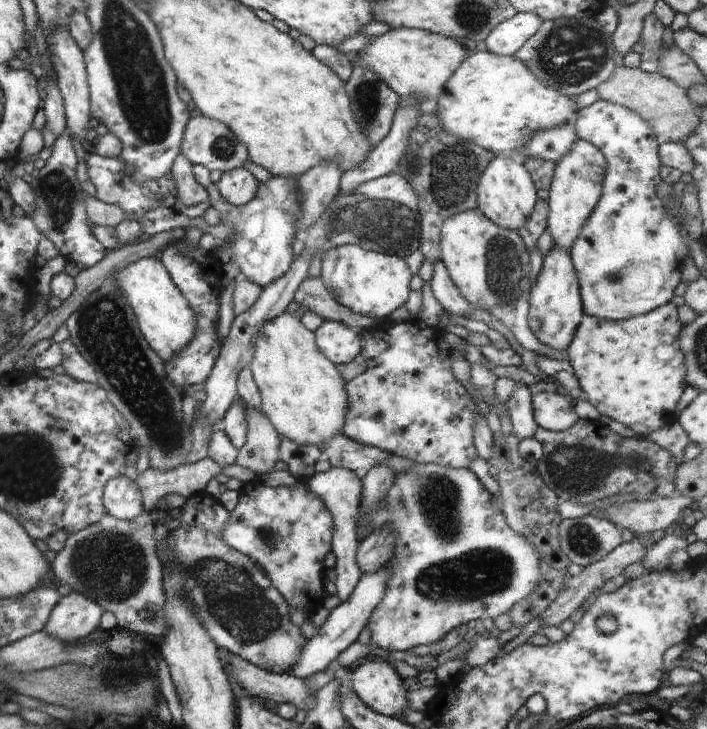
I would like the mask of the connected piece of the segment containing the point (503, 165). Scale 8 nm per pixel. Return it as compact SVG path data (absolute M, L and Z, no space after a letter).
M496 154L477 182L477 208L500 228L518 232L524 226L526 220L530 218L538 200L534 182L532 182L530 173L524 168L522 161L516 162L510 160L510 157L506 155Z

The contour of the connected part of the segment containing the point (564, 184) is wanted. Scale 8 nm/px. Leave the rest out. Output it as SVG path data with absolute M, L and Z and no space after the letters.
M578 139L574 148L555 164L555 171L550 185L550 196L548 199L548 222L546 227L552 234L553 244L562 250L570 250L574 240L578 238L582 226L586 224L588 216L602 194L602 182L606 170L606 158L597 146L591 142Z

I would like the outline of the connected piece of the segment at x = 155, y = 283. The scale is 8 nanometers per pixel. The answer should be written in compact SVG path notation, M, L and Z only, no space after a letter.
M153 256L143 258L114 272L112 280L120 286L126 300L130 302L138 328L156 354L164 363L170 362L174 356L178 356L188 346L188 342L194 338L194 332L198 330L198 322L196 314L192 312L190 304L172 282L162 261Z

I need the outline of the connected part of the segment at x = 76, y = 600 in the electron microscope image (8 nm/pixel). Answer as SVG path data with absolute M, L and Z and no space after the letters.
M72 591L58 600L42 632L58 638L60 642L74 644L99 628L102 614L104 611L96 602Z

